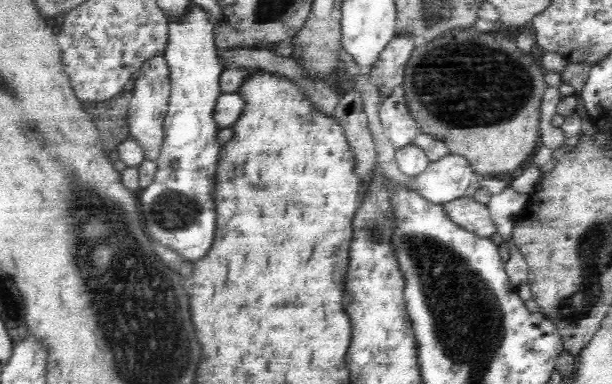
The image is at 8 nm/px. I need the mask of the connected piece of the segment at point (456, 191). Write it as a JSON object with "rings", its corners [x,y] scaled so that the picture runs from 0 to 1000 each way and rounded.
{"rings":[[[730,398],[717,417],[703,422],[694,443],[678,461],[678,487],[701,526],[727,536],[743,518],[760,513],[763,490],[773,479],[776,464],[778,456],[761,409]]]}

